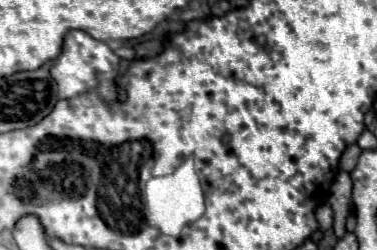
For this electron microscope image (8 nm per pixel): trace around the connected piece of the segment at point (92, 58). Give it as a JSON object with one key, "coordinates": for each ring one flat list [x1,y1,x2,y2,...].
{"coordinates":[[71,30,63,38,61,54,55,58,51,66,51,76,59,86,59,98,73,98,81,92,87,92,97,86,101,94,113,90,113,78,119,68,119,56,105,44,95,38,91,38,83,30]]}

